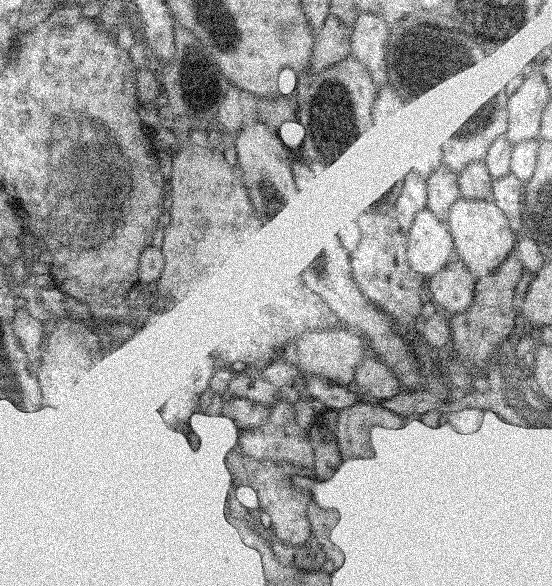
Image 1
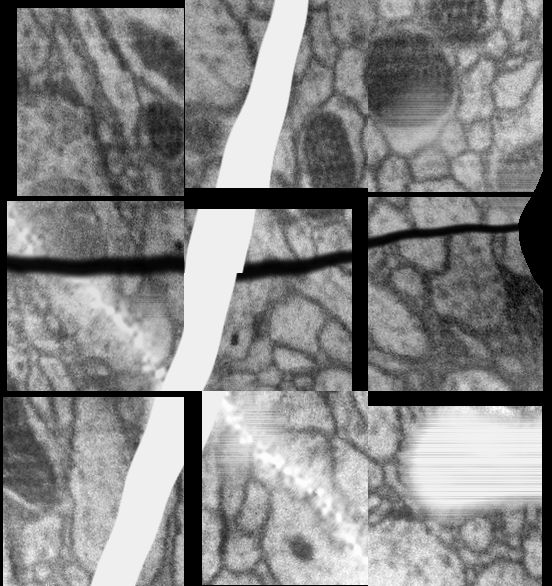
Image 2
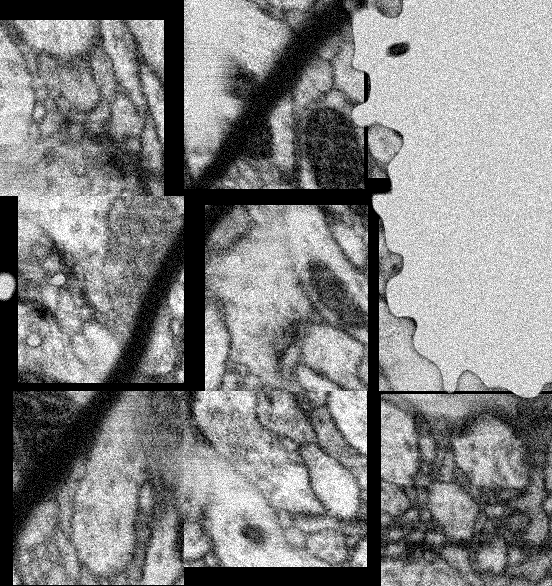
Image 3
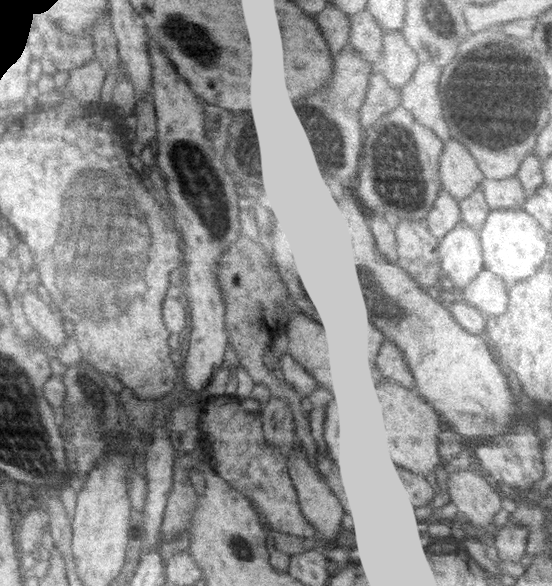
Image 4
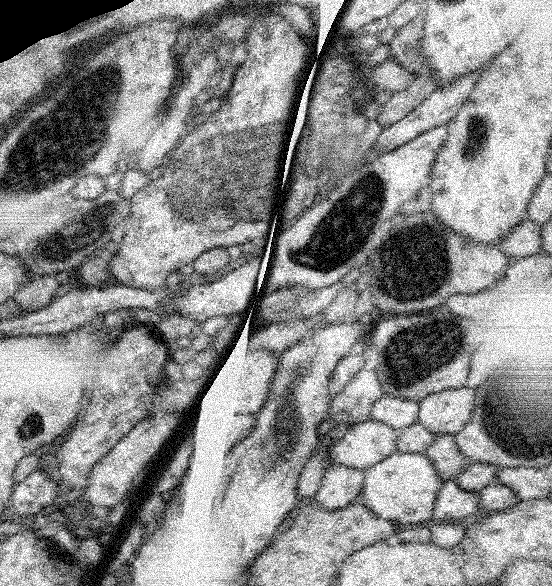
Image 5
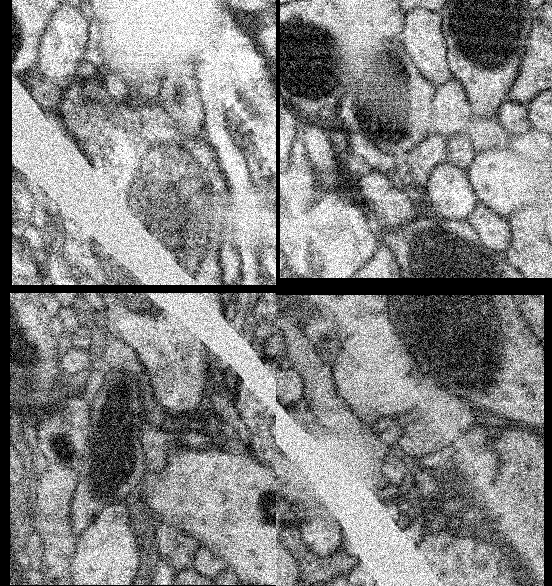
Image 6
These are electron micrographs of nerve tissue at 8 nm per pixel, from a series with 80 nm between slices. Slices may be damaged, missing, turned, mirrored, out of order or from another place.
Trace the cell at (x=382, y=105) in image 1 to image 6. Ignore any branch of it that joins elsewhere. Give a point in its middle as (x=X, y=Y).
(x=452, y=114)

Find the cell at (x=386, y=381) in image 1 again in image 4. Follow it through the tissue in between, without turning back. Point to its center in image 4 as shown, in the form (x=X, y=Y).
(x=392, y=362)

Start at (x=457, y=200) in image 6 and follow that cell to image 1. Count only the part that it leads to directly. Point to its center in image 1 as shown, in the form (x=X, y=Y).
(x=432, y=246)

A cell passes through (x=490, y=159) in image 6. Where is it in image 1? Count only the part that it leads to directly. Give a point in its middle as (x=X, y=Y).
(x=484, y=238)

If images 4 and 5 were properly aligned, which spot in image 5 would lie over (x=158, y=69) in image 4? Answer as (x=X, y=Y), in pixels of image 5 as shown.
(x=436, y=131)

